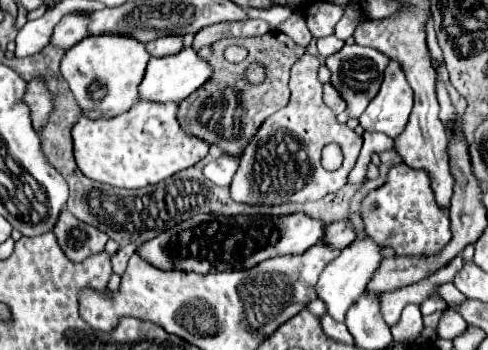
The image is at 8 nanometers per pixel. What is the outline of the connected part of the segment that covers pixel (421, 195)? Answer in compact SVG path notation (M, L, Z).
M404 164L394 166L386 184L364 198L360 212L366 224L366 236L376 242L388 242L396 250L396 256L432 256L452 238L448 210L436 206L428 176L422 170L408 170Z

